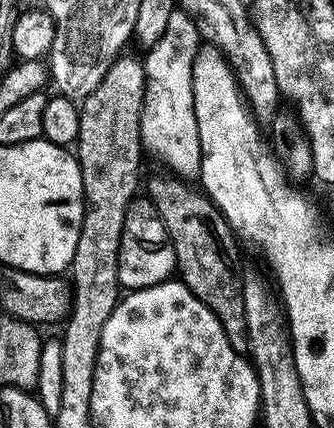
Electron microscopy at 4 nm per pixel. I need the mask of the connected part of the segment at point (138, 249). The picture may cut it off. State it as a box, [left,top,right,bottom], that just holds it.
[119,197,177,292]

